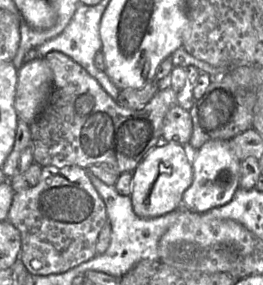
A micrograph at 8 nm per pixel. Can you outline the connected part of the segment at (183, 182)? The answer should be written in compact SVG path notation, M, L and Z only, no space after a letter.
M170 141L163 147L154 147L133 171L131 200L134 213L140 218L156 218L183 207L182 199L193 181L193 168L184 145Z

